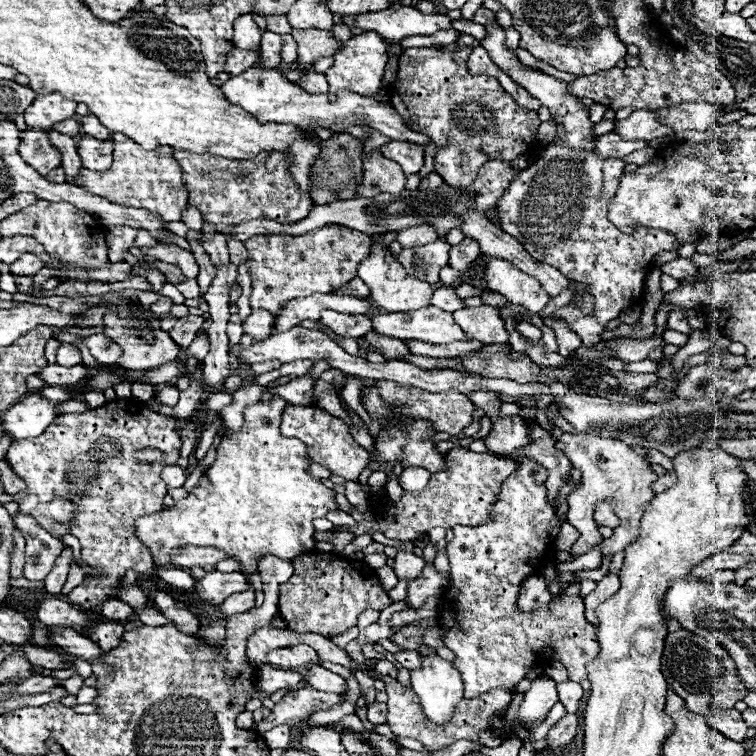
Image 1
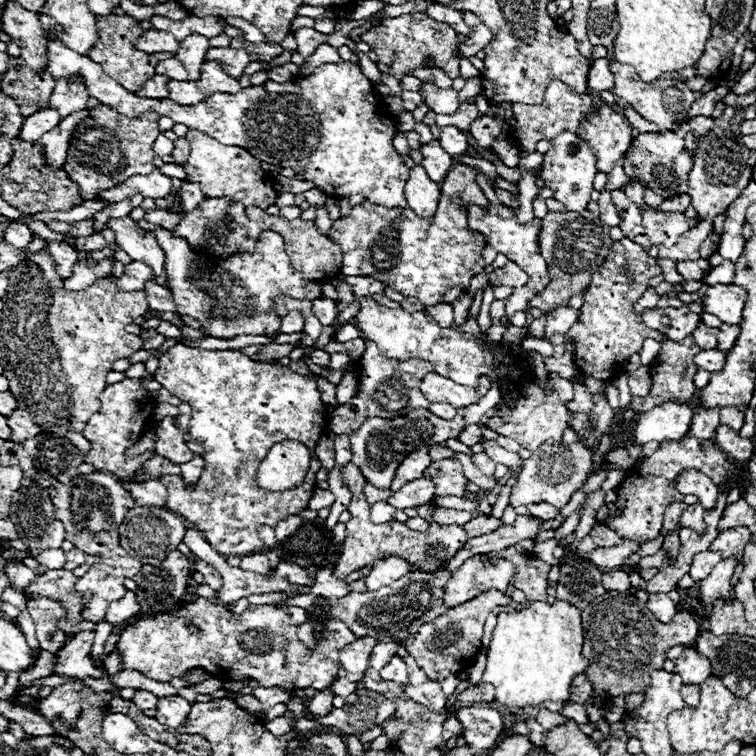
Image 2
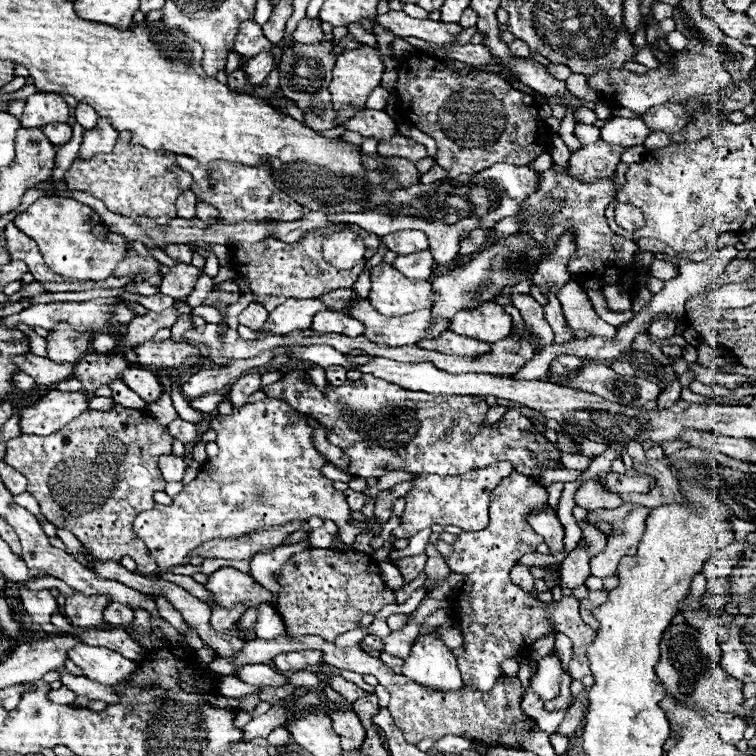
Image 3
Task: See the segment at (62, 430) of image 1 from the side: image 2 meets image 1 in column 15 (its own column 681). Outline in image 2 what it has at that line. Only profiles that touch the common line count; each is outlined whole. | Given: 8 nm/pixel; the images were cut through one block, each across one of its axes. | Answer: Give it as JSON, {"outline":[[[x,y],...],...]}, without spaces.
{"outline":[[[684,438],[682,442],[662,442],[660,448],[650,458],[642,458],[626,472],[618,488],[618,500],[616,500],[616,504],[622,508],[622,514],[612,516],[608,528],[630,540],[646,542],[656,538],[658,532],[662,530],[666,506],[682,500],[682,494],[676,490],[676,478],[686,468],[696,468],[708,474],[708,478],[712,478],[712,482],[716,482],[720,490],[726,486],[728,480],[738,478],[738,472],[734,470],[728,456],[720,452],[712,440],[704,442],[698,438]]]}

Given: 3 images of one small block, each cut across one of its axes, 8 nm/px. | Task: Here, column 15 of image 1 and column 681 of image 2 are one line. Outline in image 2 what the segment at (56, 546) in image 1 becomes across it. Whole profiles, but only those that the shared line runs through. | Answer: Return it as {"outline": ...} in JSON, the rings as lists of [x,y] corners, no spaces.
{"outline":[[[700,502],[690,504],[690,506],[682,512],[682,516],[680,516],[680,524],[682,524],[684,528],[690,526],[690,528],[694,528],[696,532],[702,532],[702,530],[706,528],[704,518],[702,518],[702,512],[704,512],[704,506],[702,506]]]}

